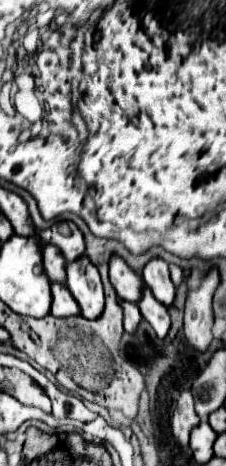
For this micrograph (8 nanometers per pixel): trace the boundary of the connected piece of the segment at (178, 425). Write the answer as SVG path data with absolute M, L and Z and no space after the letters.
M186 389L186 391L180 393L170 425L172 425L172 433L178 439L178 443L182 447L188 447L190 445L190 433L192 433L192 429L200 425L200 417L194 411L194 395L192 395L190 389Z

